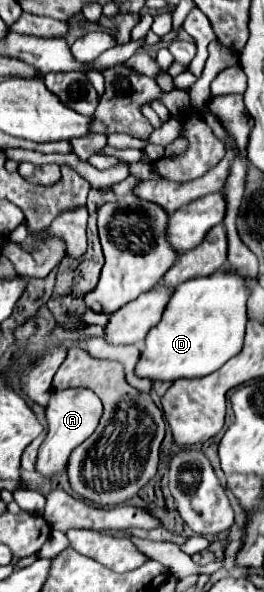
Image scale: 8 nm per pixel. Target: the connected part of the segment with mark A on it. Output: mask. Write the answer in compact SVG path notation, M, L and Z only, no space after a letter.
M71 387L71 389L63 389L63 391L53 391L51 401L45 411L47 411L49 431L39 449L37 471L41 475L53 475L57 471L65 471L71 451L75 447L79 447L87 437L91 437L91 433L97 429L97 423L103 413L103 403L91 389Z

